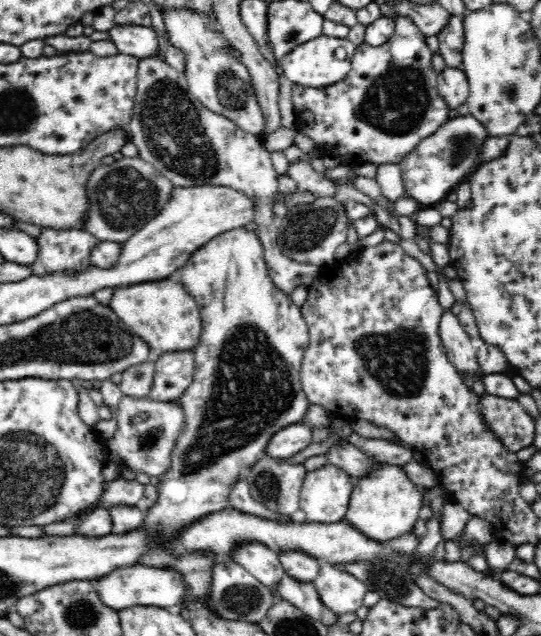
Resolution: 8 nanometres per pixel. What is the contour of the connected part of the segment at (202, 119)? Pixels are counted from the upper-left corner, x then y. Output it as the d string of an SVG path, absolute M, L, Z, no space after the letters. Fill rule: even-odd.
M162 55L147 56L138 62L138 88L135 97L132 119L129 124L129 136L137 146L139 156L152 164L161 174L165 175L175 187L218 186L241 190L258 202L256 204L255 224L259 224L256 235L262 242L265 251L265 262L271 281L277 289L291 298L297 286L310 285L322 269L315 265L305 265L291 261L282 248L277 246L277 225L273 217L273 196L277 194L277 178L279 172L274 169L270 152L265 149L260 136L241 130L230 118L209 110L197 97L189 93L184 72L178 72L165 61Z

